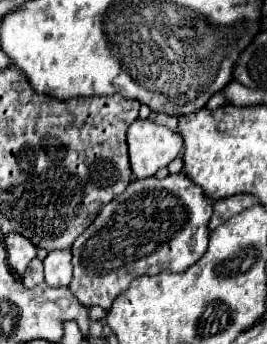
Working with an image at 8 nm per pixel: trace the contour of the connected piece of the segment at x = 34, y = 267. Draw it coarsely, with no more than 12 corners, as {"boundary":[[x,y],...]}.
{"boundary":[[29,262],[21,280],[27,288],[43,282],[43,262]]}

